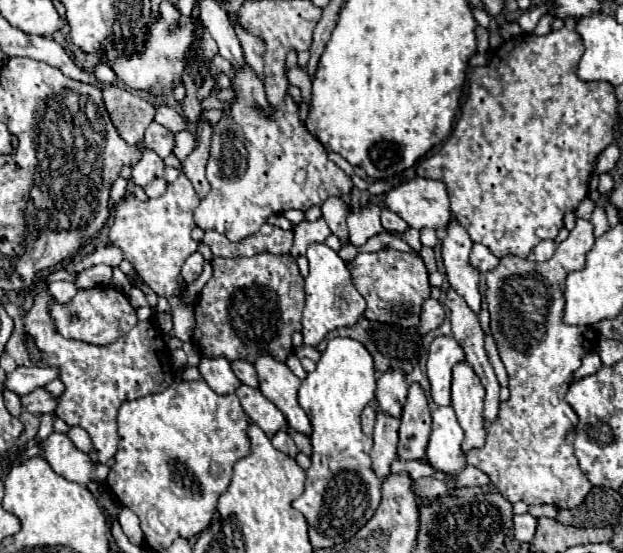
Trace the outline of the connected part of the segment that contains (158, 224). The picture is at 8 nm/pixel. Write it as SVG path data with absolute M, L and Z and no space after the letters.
M183 173L175 183L167 185L167 191L157 199L139 201L129 193L115 205L109 243L123 251L123 259L129 261L139 277L161 297L179 293L179 271L185 259L197 251L197 241L191 237L191 231L195 229L193 211L197 205L199 197Z

